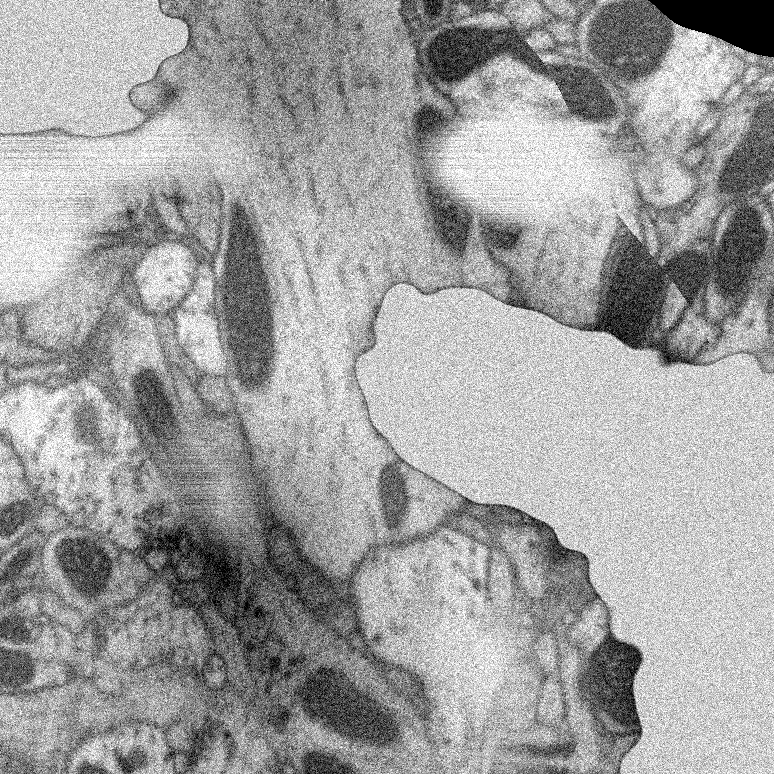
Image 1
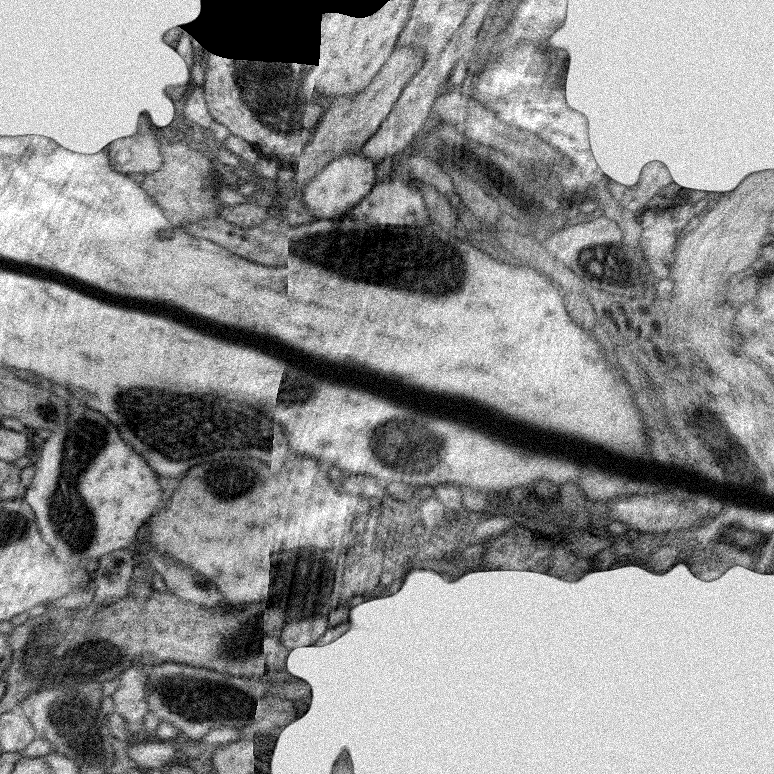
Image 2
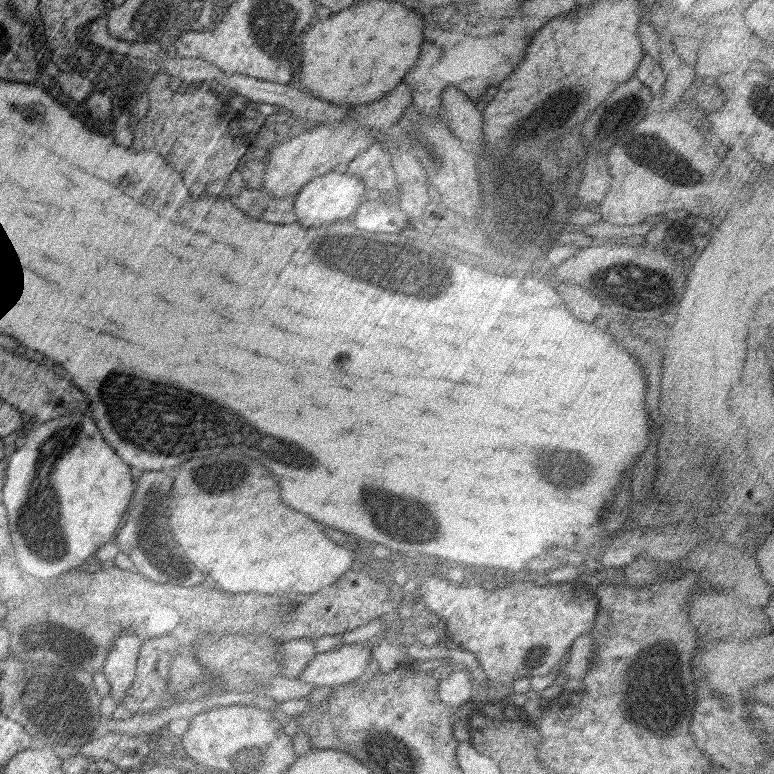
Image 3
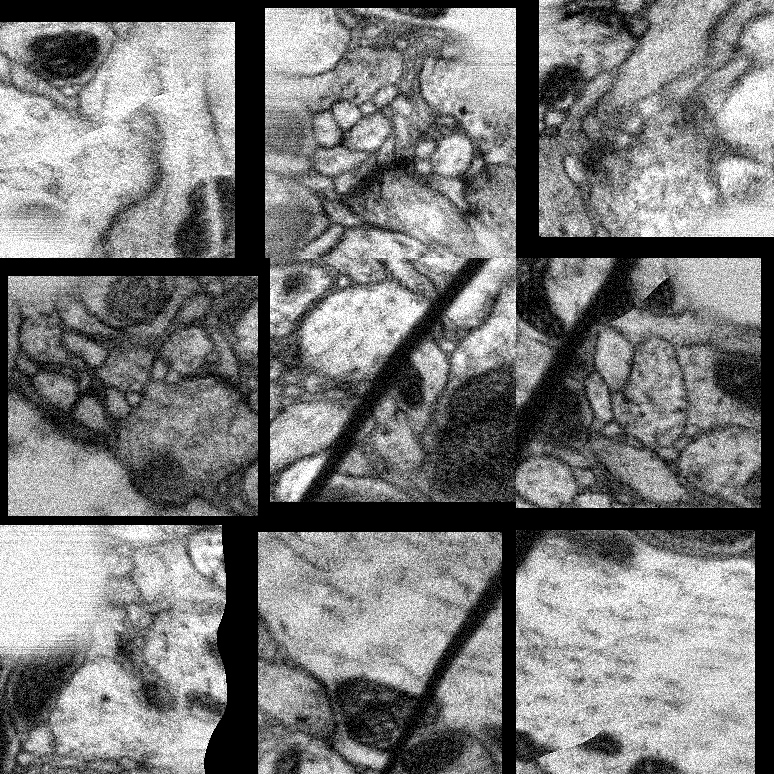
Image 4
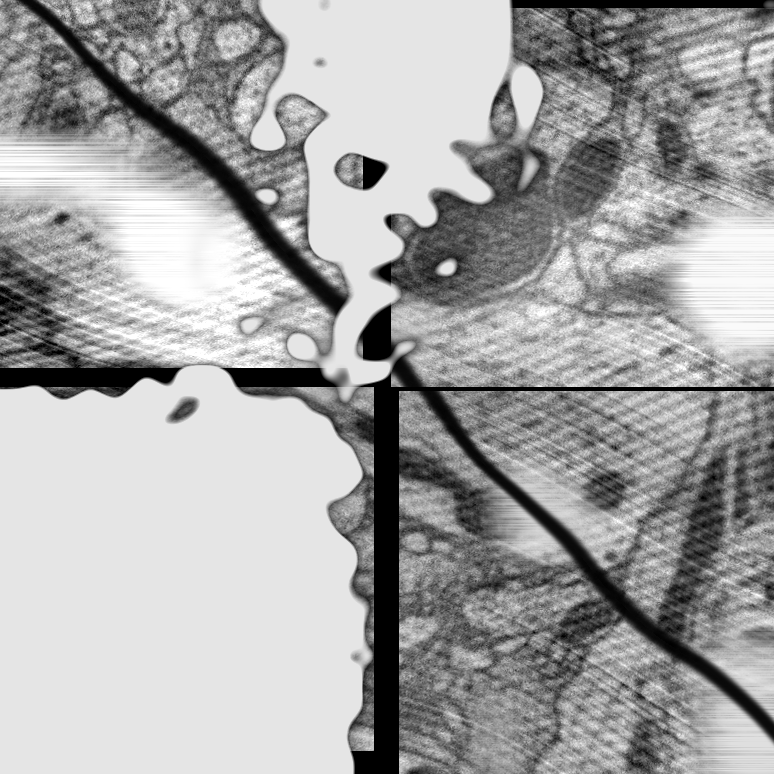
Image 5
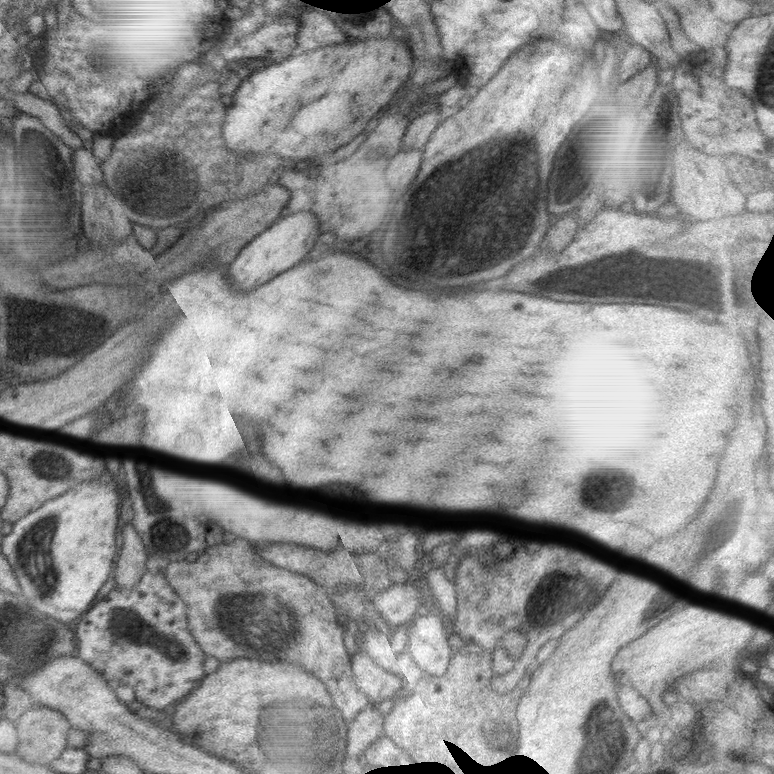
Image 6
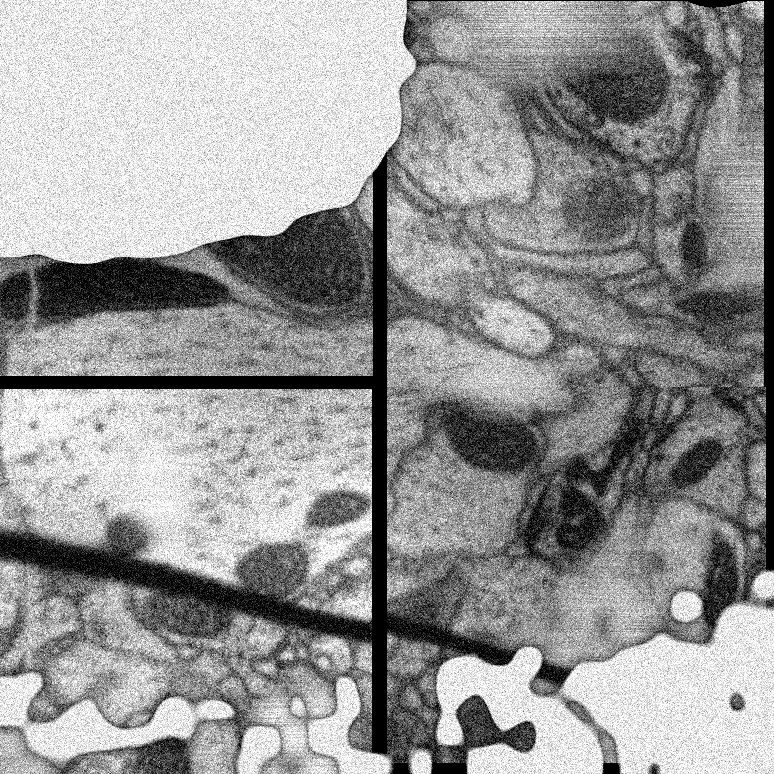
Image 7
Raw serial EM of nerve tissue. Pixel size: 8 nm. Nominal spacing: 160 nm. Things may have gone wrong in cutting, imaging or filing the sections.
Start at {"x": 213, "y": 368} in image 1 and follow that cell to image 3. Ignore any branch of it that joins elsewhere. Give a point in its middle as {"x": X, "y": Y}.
{"x": 374, "y": 217}

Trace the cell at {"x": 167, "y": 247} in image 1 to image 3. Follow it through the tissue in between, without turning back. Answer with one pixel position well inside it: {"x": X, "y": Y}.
{"x": 333, "y": 197}

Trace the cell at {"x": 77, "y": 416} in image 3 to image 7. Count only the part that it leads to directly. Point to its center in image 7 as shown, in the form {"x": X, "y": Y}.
{"x": 695, "y": 565}

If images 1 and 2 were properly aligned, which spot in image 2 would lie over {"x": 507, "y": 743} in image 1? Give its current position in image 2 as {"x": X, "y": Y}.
{"x": 755, "y": 549}

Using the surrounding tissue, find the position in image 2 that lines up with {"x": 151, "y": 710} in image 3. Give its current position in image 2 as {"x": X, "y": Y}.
{"x": 168, "y": 719}

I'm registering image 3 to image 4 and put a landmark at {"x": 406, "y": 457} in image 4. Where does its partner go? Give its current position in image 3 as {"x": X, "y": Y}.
{"x": 435, "y": 220}

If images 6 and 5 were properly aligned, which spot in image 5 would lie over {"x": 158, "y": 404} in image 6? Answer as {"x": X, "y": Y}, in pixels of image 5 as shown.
{"x": 131, "y": 343}

